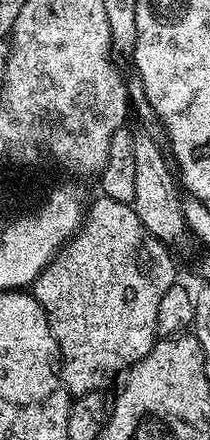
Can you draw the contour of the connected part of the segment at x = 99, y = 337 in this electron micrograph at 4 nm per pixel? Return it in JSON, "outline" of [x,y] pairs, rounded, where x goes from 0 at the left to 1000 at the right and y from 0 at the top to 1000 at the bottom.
{"outline":[[[486,443],[457,445],[457,457],[438,461],[433,477],[405,484],[386,509],[352,539],[305,555],[300,564],[267,575],[257,589],[229,598],[210,611],[186,618],[186,632],[157,641],[157,670],[176,680],[176,689],[214,707],[224,732],[243,745],[252,770],[281,791],[281,820],[290,823],[290,855],[300,875],[319,882],[324,893],[371,898],[386,893],[462,893],[505,886],[510,873],[543,861],[548,855],[600,850],[605,841],[633,830],[667,827],[690,807],[710,807],[710,798],[738,786],[748,759],[748,698],[767,689],[767,680],[786,670],[786,661],[805,661],[814,648],[838,645],[833,630],[833,593],[814,586],[814,575],[790,555],[729,536],[695,520],[657,495],[652,480],[629,475],[624,466],[595,461],[557,461],[557,452],[519,452]]]}

